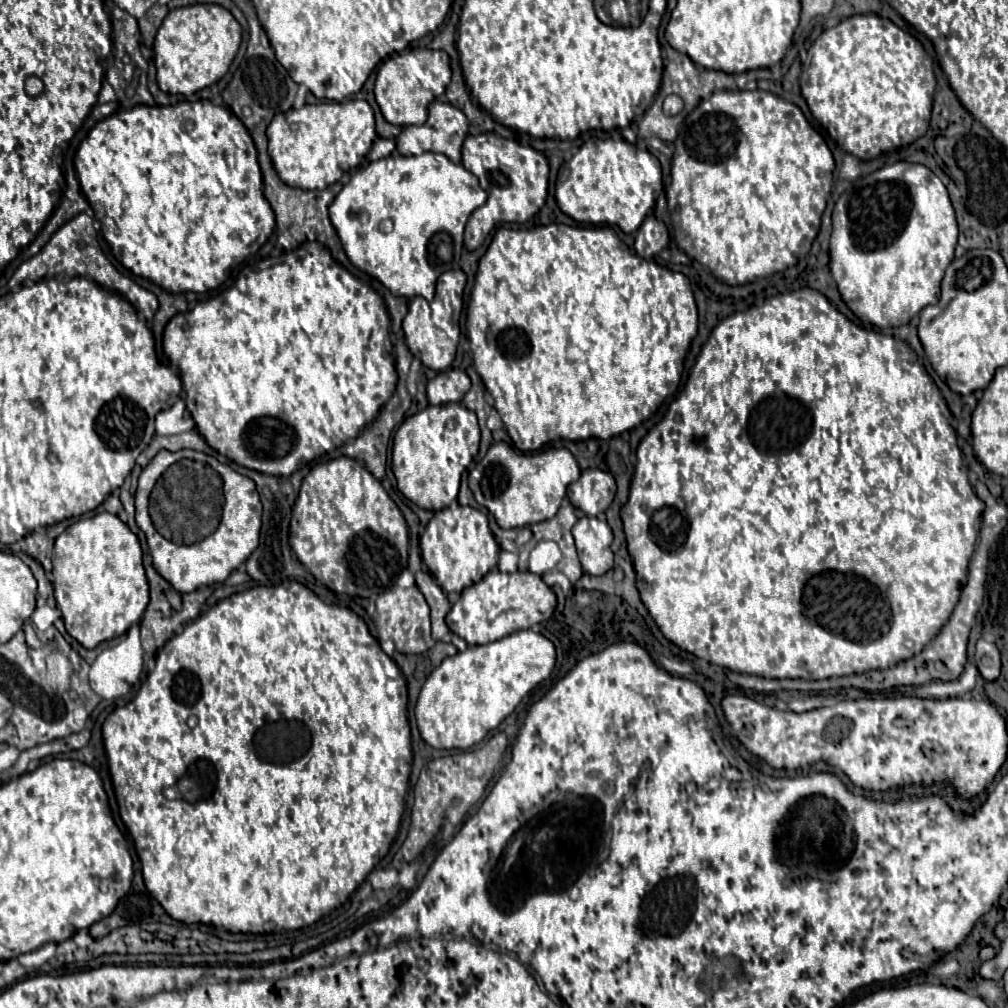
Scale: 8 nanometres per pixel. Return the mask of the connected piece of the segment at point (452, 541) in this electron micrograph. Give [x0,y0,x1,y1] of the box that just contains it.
[421,504,499,592]

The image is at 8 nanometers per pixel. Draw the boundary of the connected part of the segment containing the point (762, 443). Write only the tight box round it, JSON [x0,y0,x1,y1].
[621,288,985,692]

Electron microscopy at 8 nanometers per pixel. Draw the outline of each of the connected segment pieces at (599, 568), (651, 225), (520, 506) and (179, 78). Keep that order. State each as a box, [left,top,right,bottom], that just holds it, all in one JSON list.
[[573,516,613,576],[634,216,669,258],[469,442,581,528],[155,4,241,96]]

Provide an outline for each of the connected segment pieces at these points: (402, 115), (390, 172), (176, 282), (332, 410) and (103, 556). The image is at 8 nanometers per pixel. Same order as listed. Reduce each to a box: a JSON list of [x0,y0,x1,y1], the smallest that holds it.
[[375,48,451,126],[329,152,487,300],[75,100,275,292],[163,242,397,478],[52,512,149,650]]

